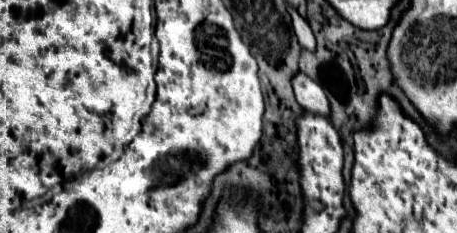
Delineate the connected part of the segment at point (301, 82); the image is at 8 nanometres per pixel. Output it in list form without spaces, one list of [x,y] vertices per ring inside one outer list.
[[[299,71],[291,79],[291,85],[293,85],[293,93],[295,93],[297,103],[305,111],[329,117],[329,101],[327,101],[327,97],[323,93],[323,87],[319,87],[319,83],[315,83],[311,77],[307,77],[305,73]]]

